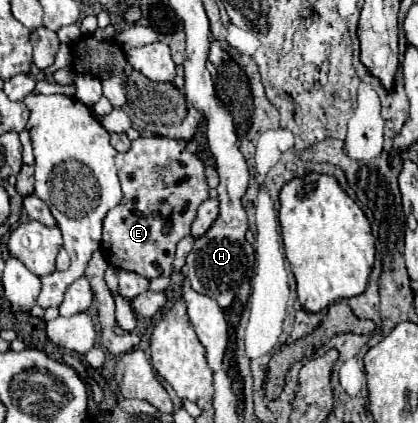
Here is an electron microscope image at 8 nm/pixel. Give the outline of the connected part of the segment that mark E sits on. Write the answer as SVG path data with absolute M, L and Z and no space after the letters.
M152 135L152 137L138 137L136 141L132 141L128 151L118 153L116 167L124 197L120 205L110 209L104 219L104 237L100 251L106 257L106 261L116 269L134 271L146 279L160 275L170 277L174 271L172 263L176 255L176 245L182 237L190 233L190 225L196 217L198 205L210 197L208 183L204 177L204 163L186 149L184 141Z

